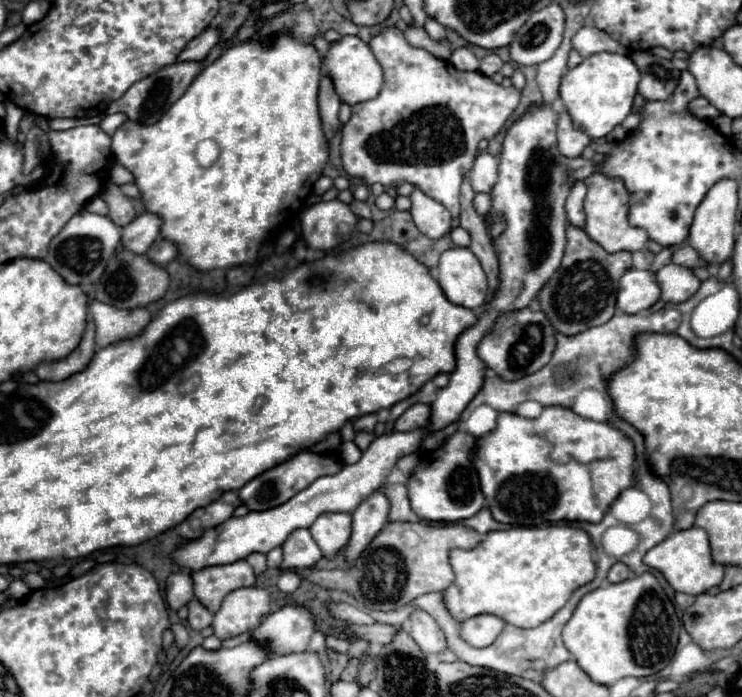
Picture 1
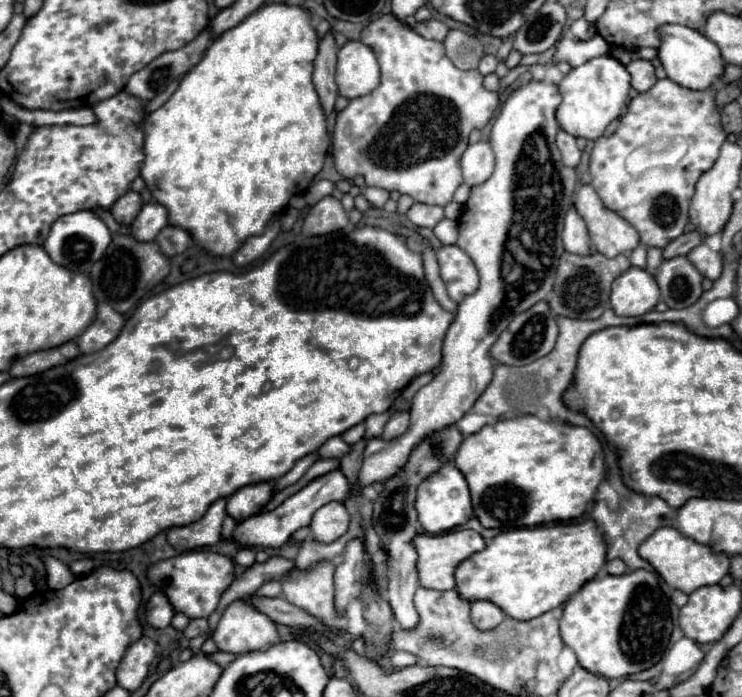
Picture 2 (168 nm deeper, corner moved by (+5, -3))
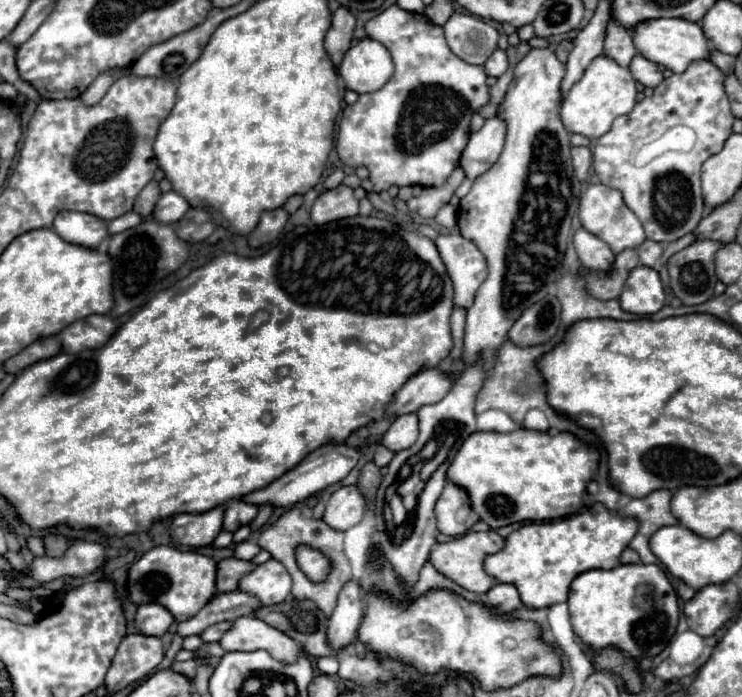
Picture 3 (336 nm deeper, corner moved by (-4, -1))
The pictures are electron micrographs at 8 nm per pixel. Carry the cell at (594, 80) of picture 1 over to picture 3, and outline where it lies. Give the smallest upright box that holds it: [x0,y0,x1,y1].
[561,55,637,139]

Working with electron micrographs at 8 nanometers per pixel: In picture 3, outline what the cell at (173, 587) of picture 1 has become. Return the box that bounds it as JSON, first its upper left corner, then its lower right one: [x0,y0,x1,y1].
[135,603,173,637]

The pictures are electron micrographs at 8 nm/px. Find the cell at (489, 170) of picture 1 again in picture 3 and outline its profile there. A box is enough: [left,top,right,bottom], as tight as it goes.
[459,117,505,181]

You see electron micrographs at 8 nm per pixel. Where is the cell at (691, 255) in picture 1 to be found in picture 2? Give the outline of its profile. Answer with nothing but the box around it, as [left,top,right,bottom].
[688,243,724,281]

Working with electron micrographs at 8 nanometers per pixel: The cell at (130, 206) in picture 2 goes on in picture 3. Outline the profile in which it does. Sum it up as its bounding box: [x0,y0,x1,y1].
[133,181,161,219]

